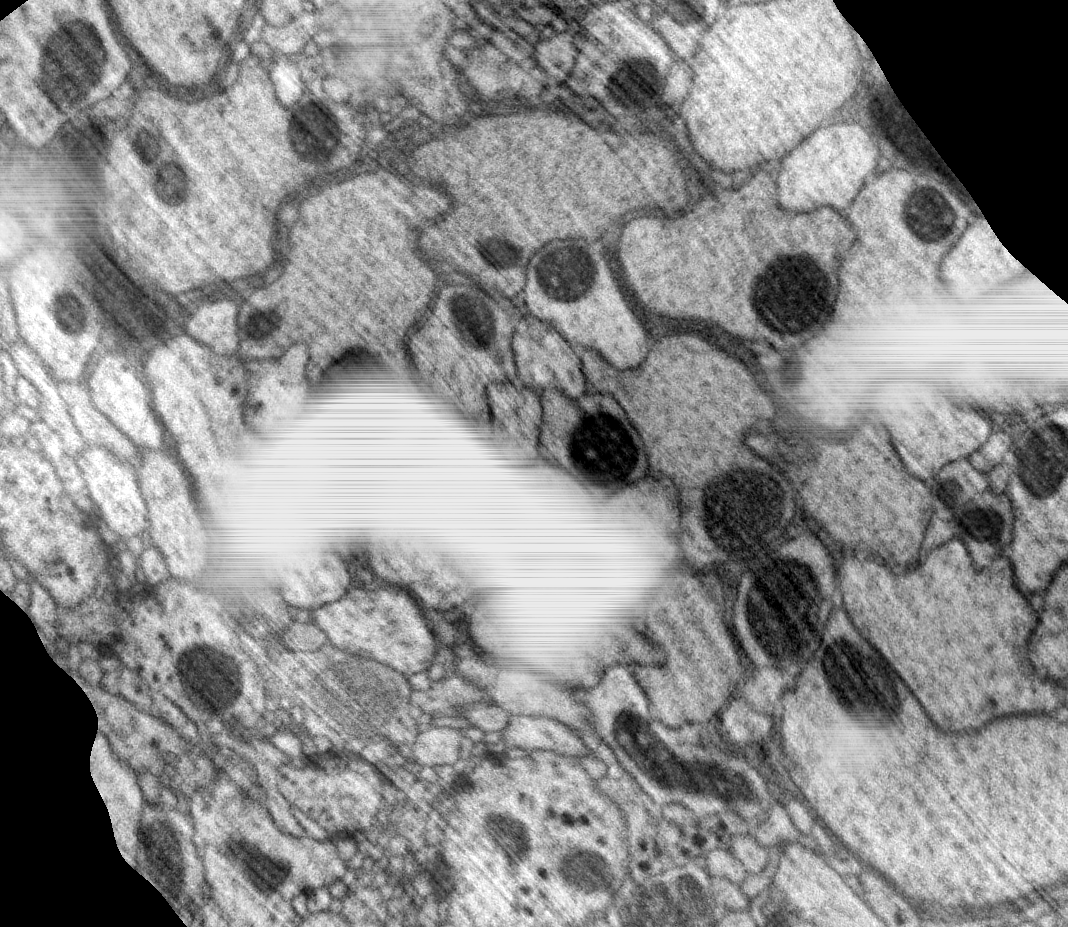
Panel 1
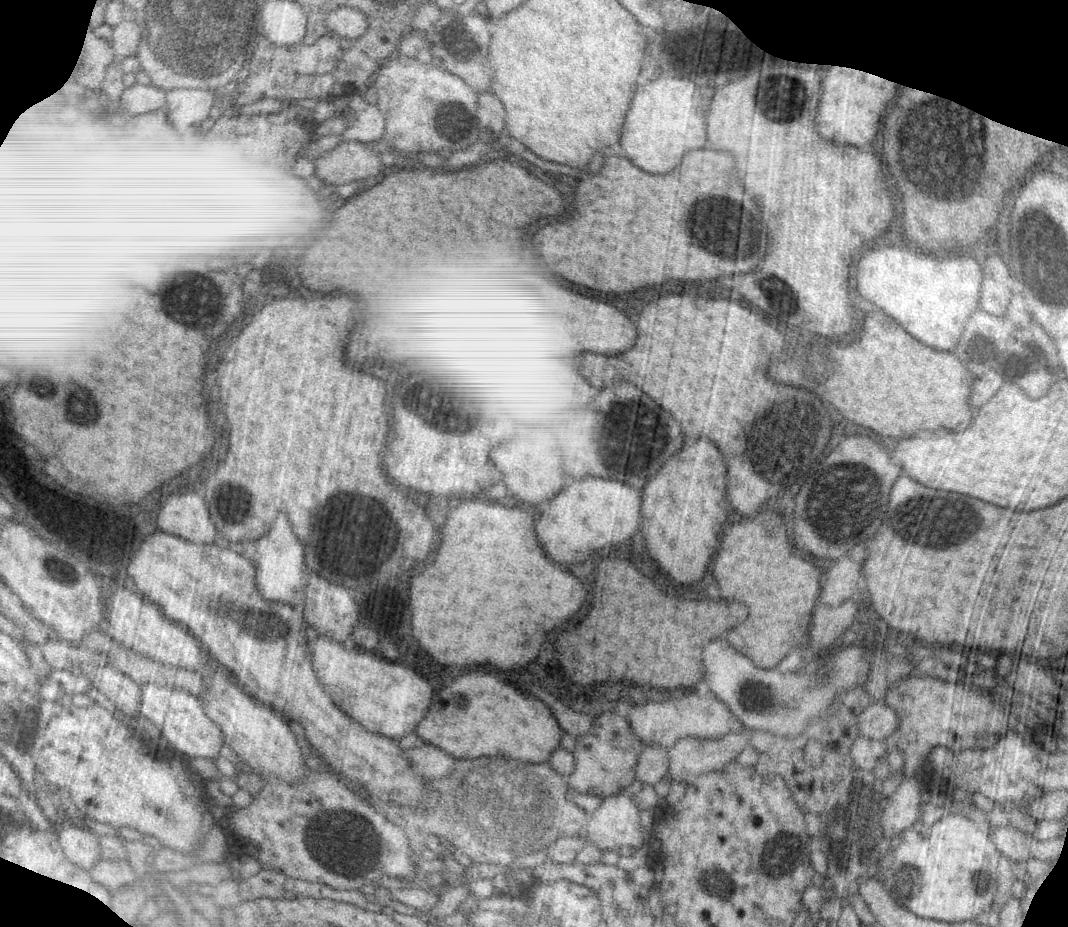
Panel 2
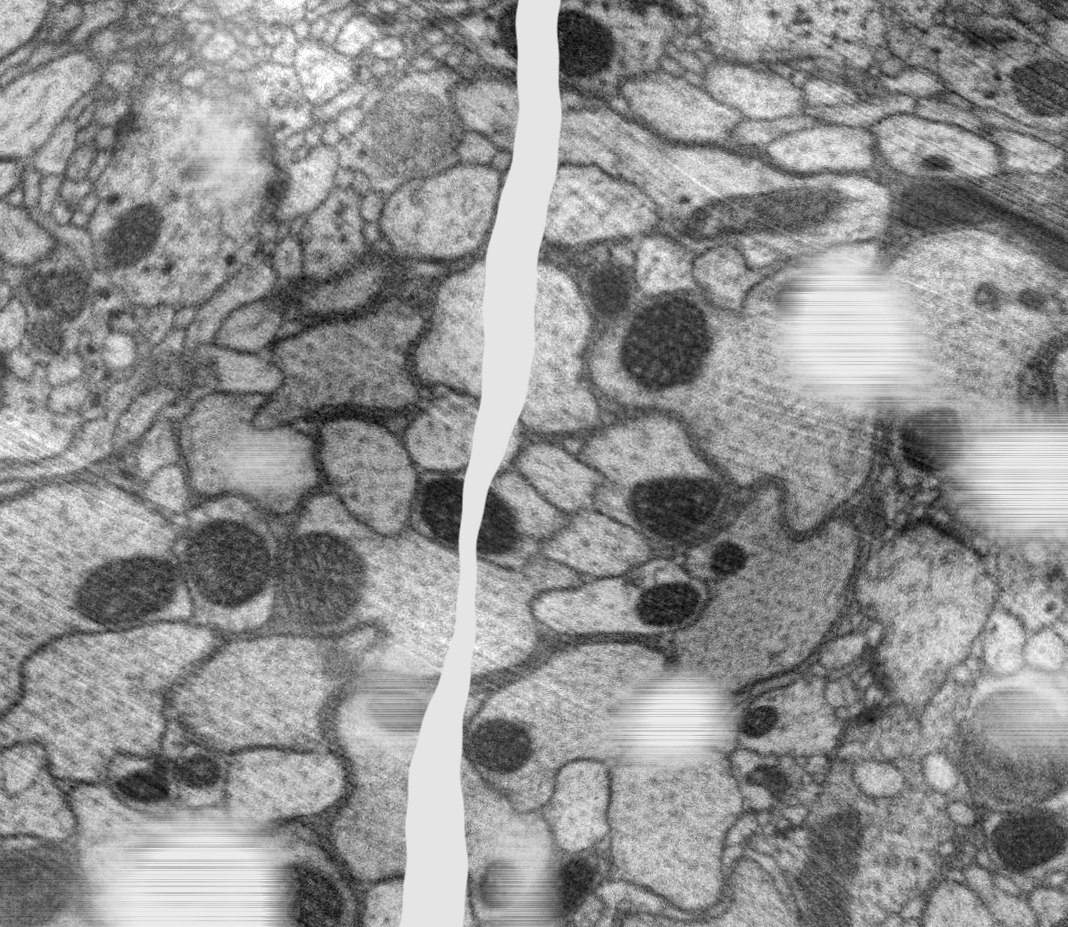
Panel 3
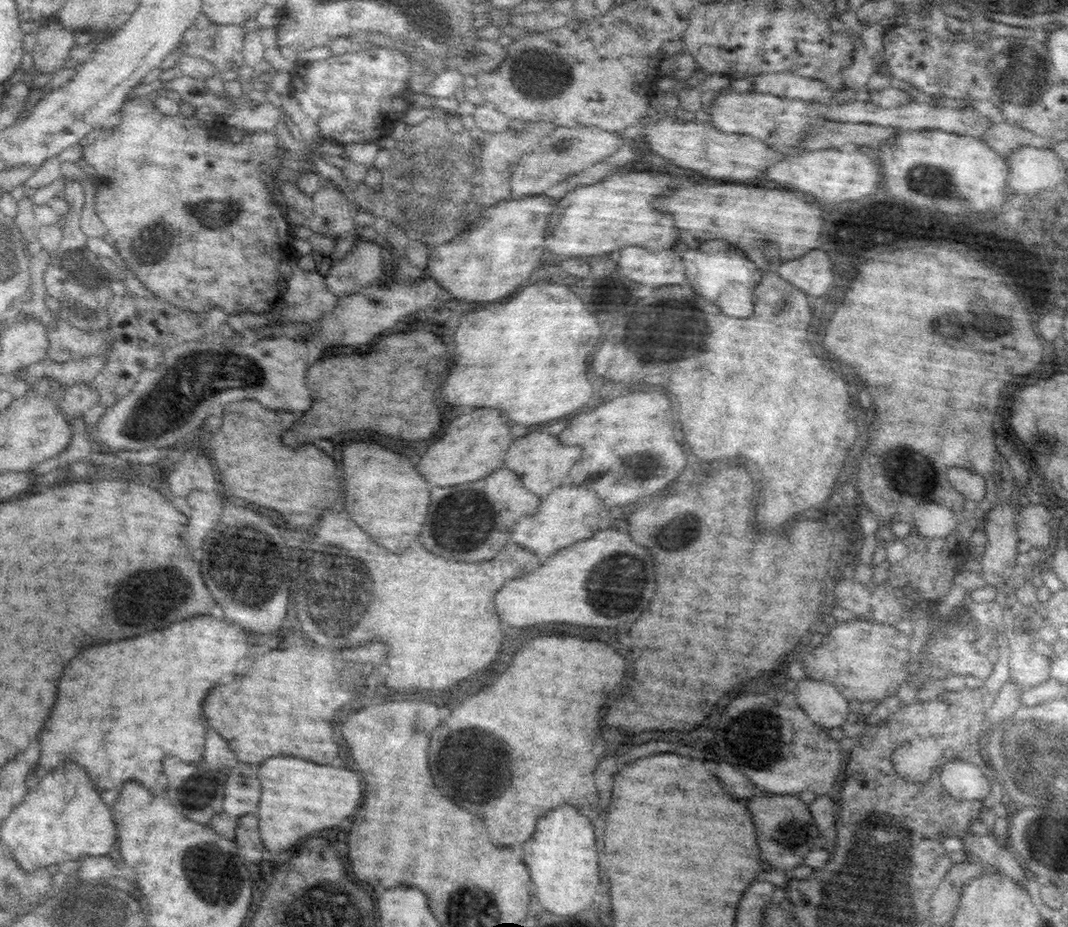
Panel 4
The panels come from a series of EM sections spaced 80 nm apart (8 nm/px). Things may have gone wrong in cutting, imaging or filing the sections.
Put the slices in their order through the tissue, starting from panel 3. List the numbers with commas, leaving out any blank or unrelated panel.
3, 2, 1, 4

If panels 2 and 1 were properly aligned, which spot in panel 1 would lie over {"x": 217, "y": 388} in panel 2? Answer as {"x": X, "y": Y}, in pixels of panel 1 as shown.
{"x": 293, "y": 218}

